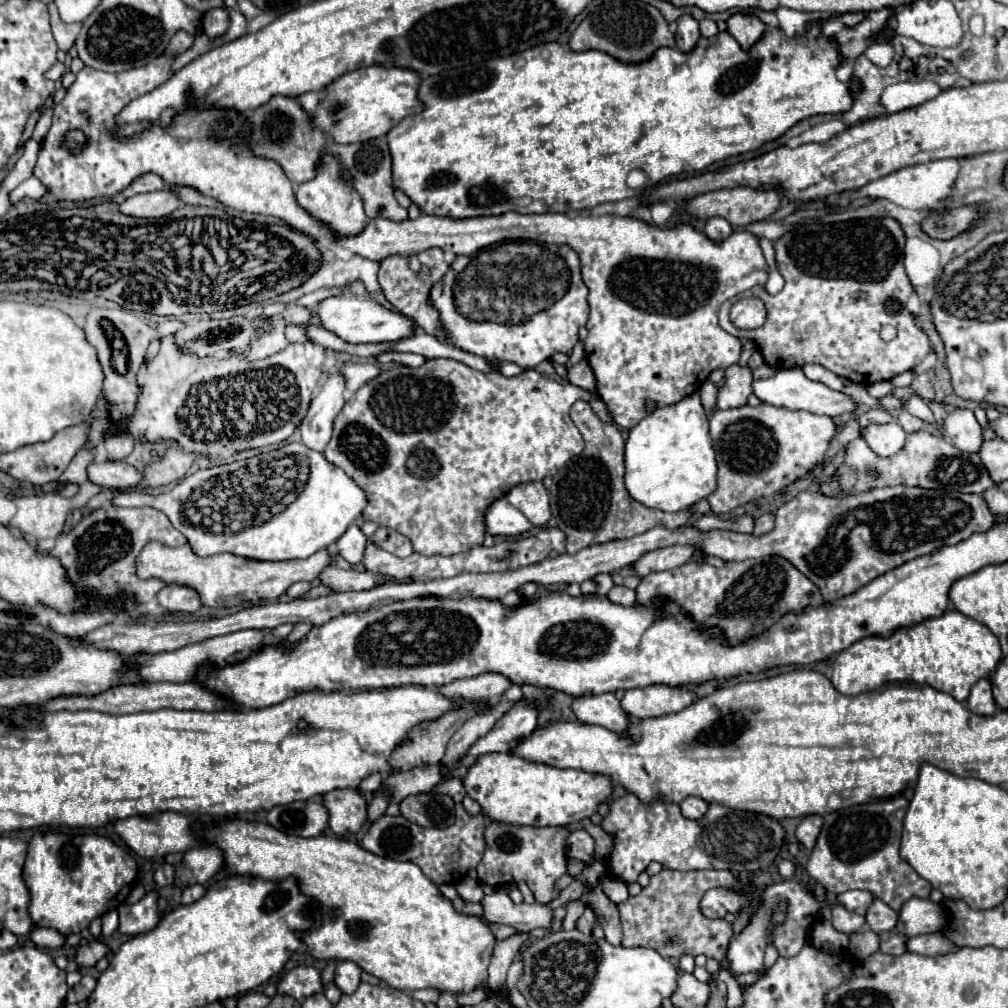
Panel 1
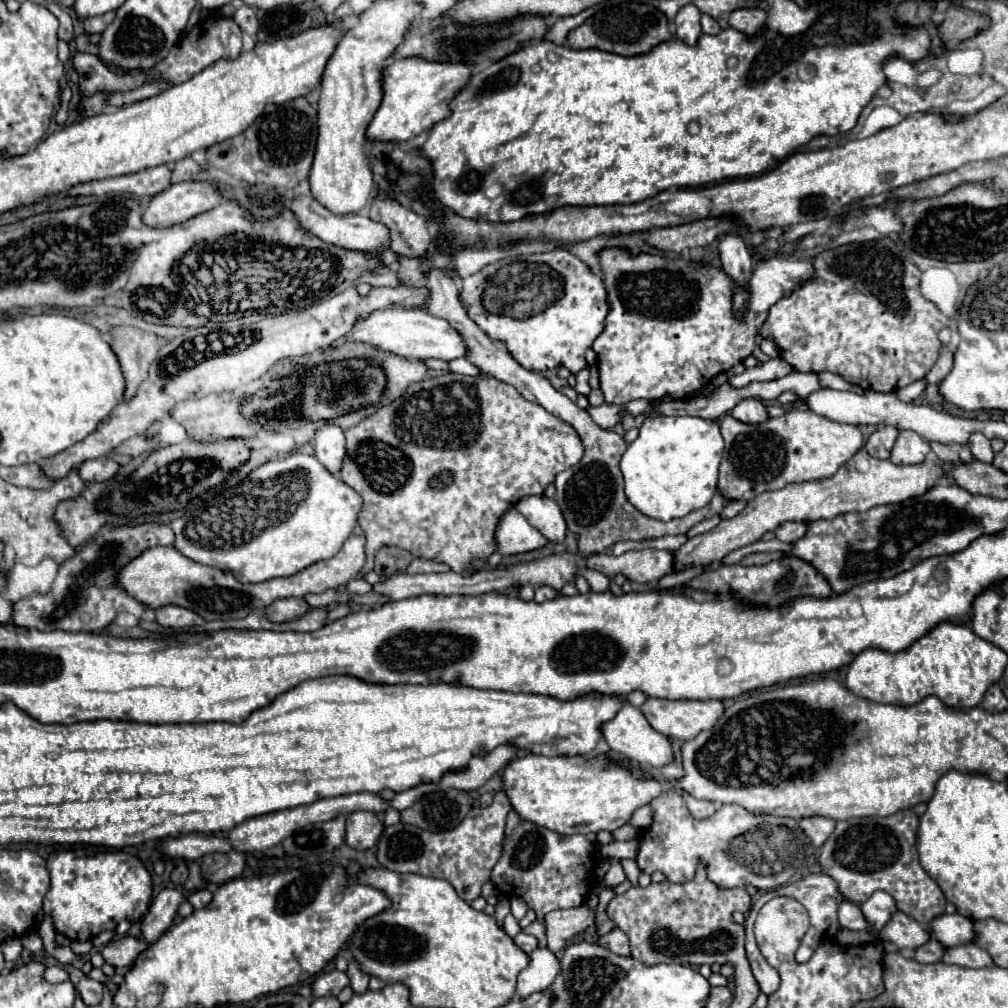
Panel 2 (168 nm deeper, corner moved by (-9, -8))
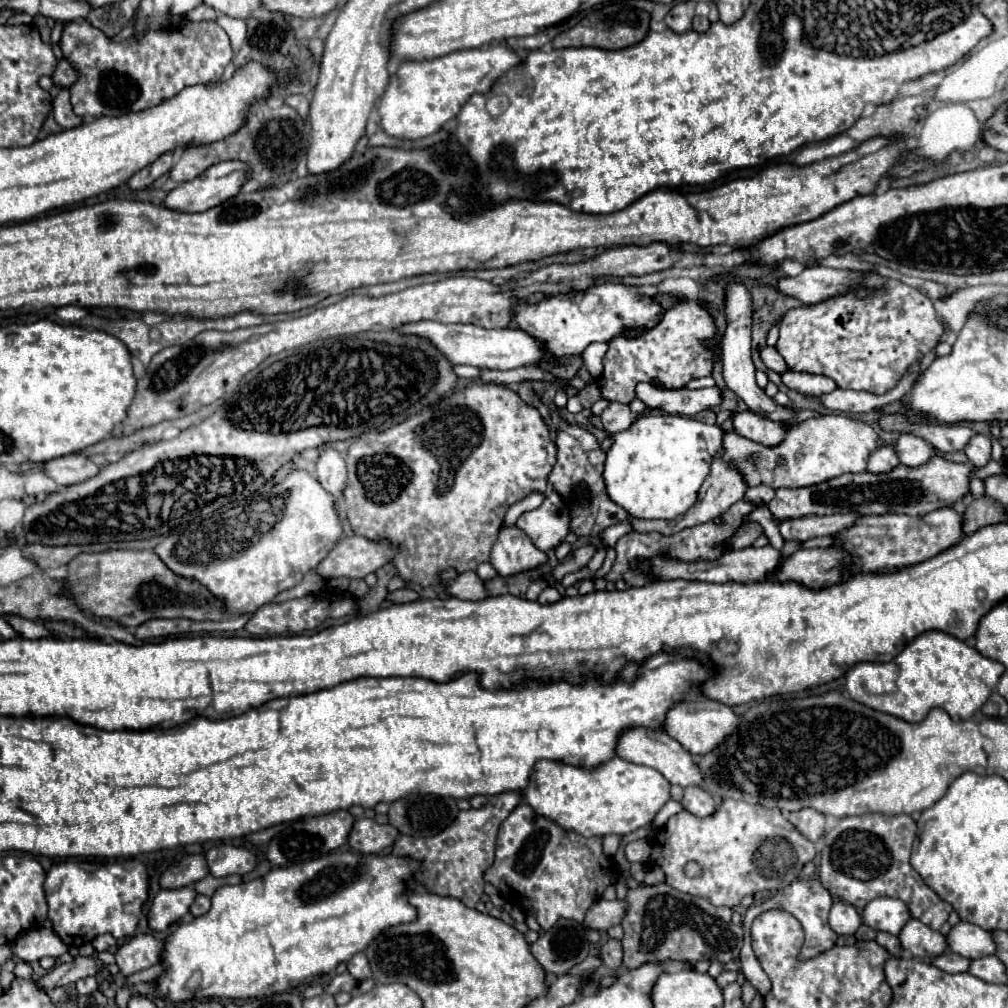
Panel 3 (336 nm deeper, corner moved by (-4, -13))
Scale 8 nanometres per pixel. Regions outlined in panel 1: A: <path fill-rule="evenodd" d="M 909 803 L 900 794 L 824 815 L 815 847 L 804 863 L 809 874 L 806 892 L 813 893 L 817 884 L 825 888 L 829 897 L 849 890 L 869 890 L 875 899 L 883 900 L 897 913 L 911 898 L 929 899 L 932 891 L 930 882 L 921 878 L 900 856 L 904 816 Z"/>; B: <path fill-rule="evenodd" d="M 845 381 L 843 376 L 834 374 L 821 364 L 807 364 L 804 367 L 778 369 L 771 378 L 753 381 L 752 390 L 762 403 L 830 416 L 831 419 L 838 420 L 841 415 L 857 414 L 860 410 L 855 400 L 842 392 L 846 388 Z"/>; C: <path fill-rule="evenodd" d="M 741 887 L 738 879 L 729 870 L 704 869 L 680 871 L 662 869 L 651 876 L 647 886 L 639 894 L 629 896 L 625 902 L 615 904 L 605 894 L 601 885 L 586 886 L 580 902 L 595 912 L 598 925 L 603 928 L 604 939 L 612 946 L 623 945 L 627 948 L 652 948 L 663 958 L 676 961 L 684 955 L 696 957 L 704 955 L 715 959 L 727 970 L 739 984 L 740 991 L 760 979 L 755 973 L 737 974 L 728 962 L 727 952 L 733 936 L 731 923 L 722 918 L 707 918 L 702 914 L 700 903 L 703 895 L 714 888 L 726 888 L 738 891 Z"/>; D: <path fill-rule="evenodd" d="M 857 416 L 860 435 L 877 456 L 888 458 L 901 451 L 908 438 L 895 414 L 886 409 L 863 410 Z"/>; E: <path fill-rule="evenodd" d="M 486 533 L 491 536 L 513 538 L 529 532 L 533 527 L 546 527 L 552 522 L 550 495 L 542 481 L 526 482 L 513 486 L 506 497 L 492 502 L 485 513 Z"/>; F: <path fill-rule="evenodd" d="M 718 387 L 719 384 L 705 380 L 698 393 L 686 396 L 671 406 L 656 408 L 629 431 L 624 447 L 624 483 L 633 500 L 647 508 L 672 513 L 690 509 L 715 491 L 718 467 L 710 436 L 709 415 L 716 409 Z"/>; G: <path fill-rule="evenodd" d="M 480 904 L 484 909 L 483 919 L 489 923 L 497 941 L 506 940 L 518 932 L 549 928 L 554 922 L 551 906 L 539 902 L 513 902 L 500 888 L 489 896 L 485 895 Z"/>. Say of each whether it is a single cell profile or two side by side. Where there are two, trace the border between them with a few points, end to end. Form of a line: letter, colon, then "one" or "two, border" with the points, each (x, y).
A: one
B: two, border (802, 367), (802, 371), (811, 379), (821, 381), (833, 389), (841, 391)
C: two, border (616, 904), (621, 926), (622, 944)
D: two, border (895, 417), (886, 423), (868, 425), (860, 432)
E: two, border (506, 497), (519, 511), (532, 525)
F: two, border (698, 393), (699, 404), (708, 416)
G: two, border (489, 924), (494, 922), (512, 925), (518, 931)

